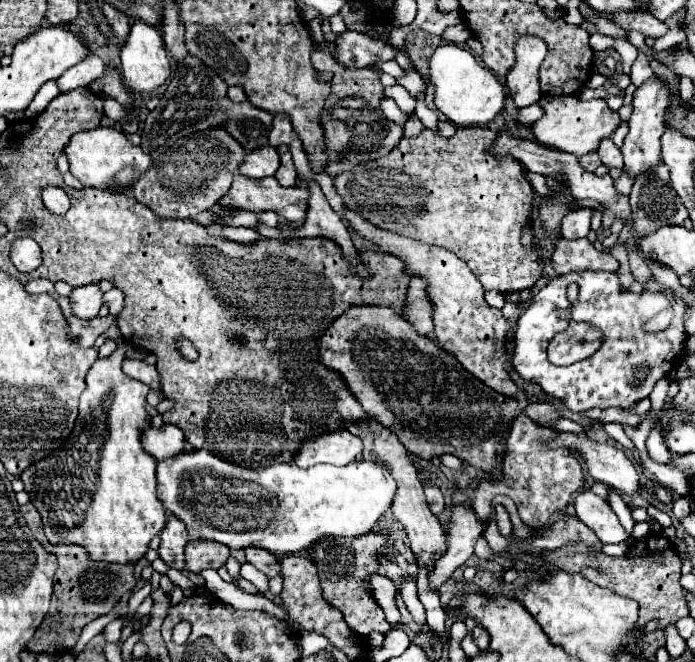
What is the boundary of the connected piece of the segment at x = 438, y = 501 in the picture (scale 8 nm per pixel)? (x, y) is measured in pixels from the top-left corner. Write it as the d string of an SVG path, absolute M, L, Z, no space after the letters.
M424 484L424 492L426 492L426 500L428 500L428 504L430 504L430 510L436 514L436 516L440 516L442 512L444 512L444 508L446 508L446 502L444 502L444 496L442 496L442 492L438 490L438 486L434 486L434 484Z

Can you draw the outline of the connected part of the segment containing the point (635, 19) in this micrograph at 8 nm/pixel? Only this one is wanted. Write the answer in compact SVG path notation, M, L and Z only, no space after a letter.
M644 12L644 14L616 14L614 22L620 24L624 30L638 30L646 38L660 38L668 30L668 26L662 20L654 18L650 12Z

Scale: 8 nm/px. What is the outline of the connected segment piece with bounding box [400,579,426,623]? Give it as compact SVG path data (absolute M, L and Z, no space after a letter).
M407 579L404 580L400 586L400 594L412 617L416 621L426 623L426 613L423 605L418 599L416 582Z

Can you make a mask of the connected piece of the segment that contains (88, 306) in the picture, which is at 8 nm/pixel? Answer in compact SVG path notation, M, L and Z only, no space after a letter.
M98 284L78 286L70 294L70 302L72 302L72 312L78 318L84 318L84 320L94 318L102 306L102 290Z

